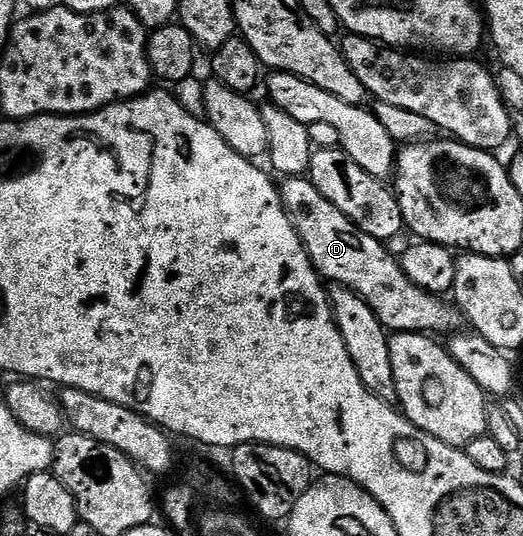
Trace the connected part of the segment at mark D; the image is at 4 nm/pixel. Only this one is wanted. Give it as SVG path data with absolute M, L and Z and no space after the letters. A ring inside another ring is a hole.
M308 178L282 179L279 193L313 267L326 281L333 280L329 282L349 288L356 296L364 298L381 325L390 333L449 334L458 327L457 323L462 323L463 317L456 307L448 303L445 305L444 299L414 286L411 278L403 274L400 259L396 255L389 256L385 249L388 247L382 241L359 231L349 221L347 214L343 214L343 210L331 206L331 202L327 202L327 198L323 198L323 194L315 190Z

